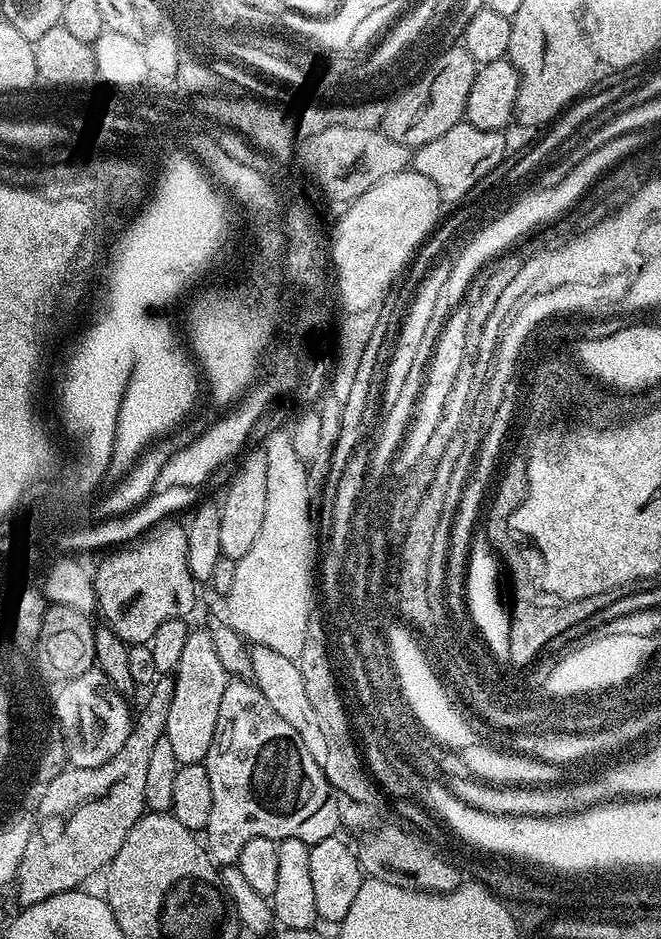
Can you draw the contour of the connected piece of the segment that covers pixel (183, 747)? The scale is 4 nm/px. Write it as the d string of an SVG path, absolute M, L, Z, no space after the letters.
M189 631L182 658L174 673L170 714L164 727L164 735L174 749L177 765L199 764L206 758L210 742L214 742L214 730L218 726L218 706L222 706L222 690L226 690L229 679L230 675L215 653L210 631Z

